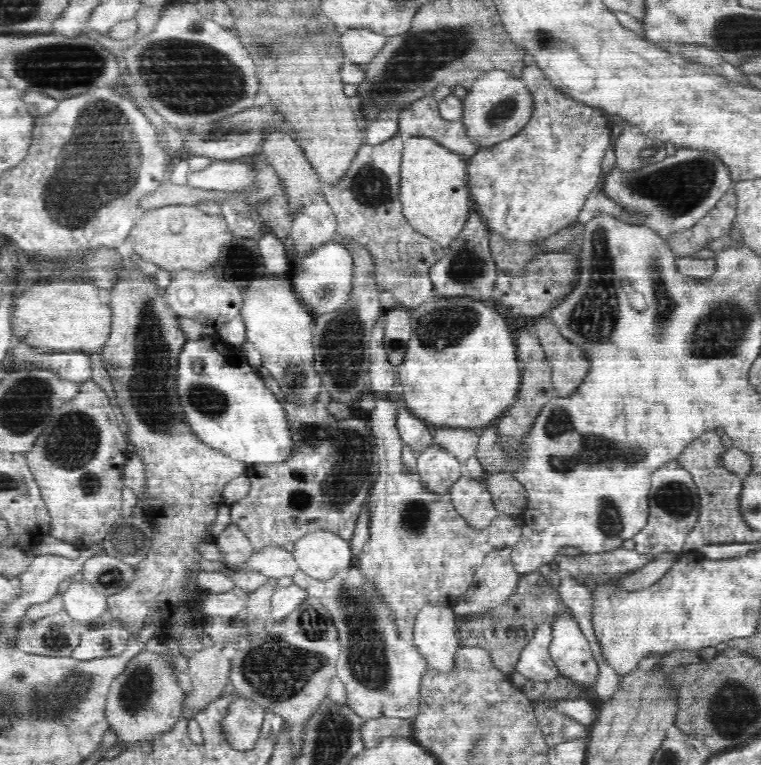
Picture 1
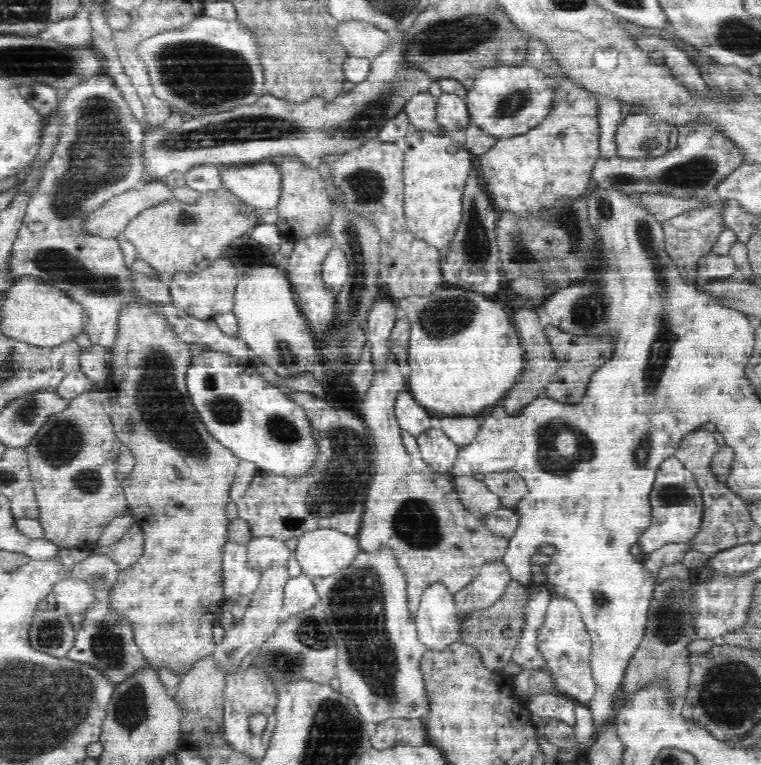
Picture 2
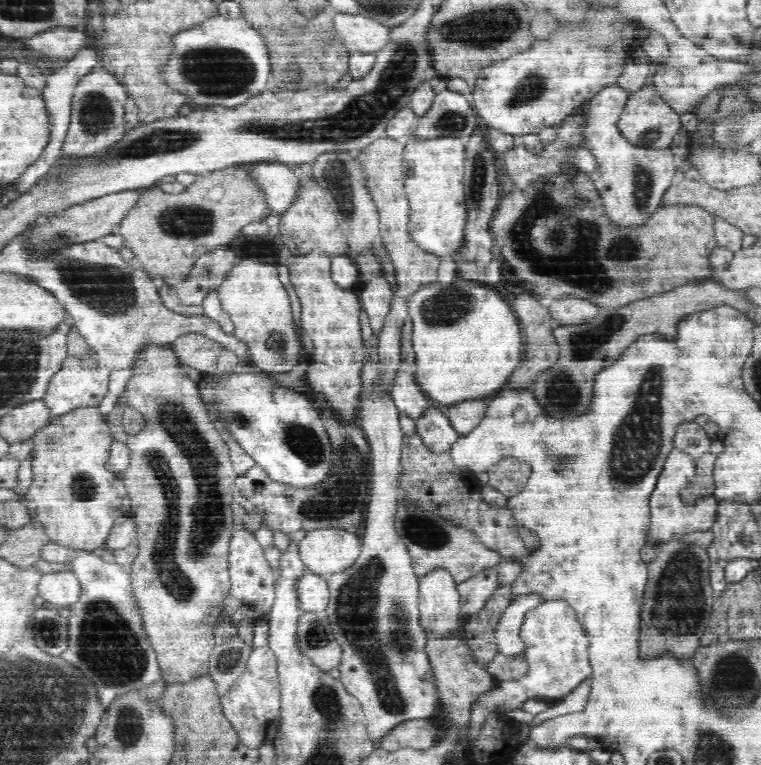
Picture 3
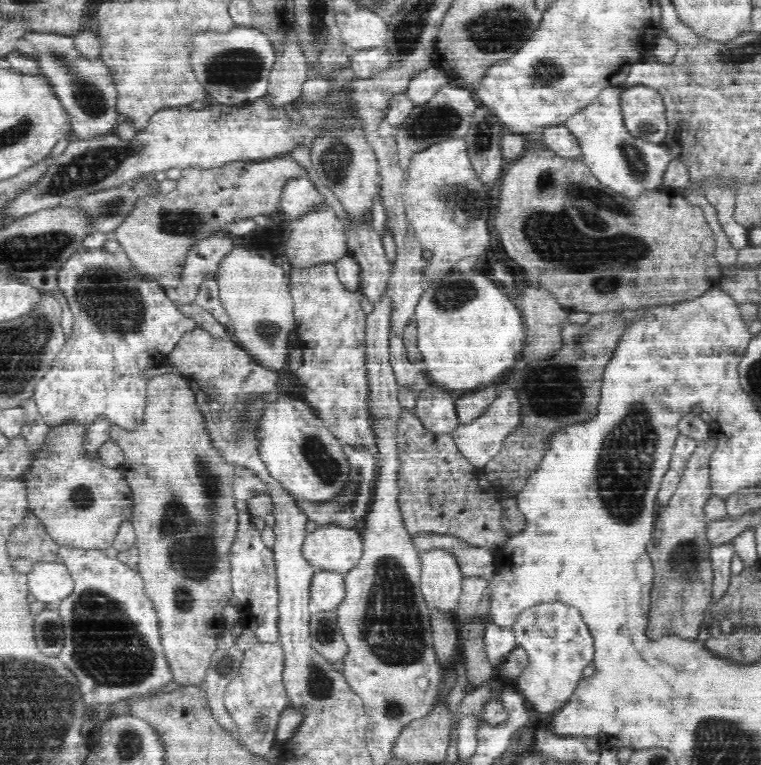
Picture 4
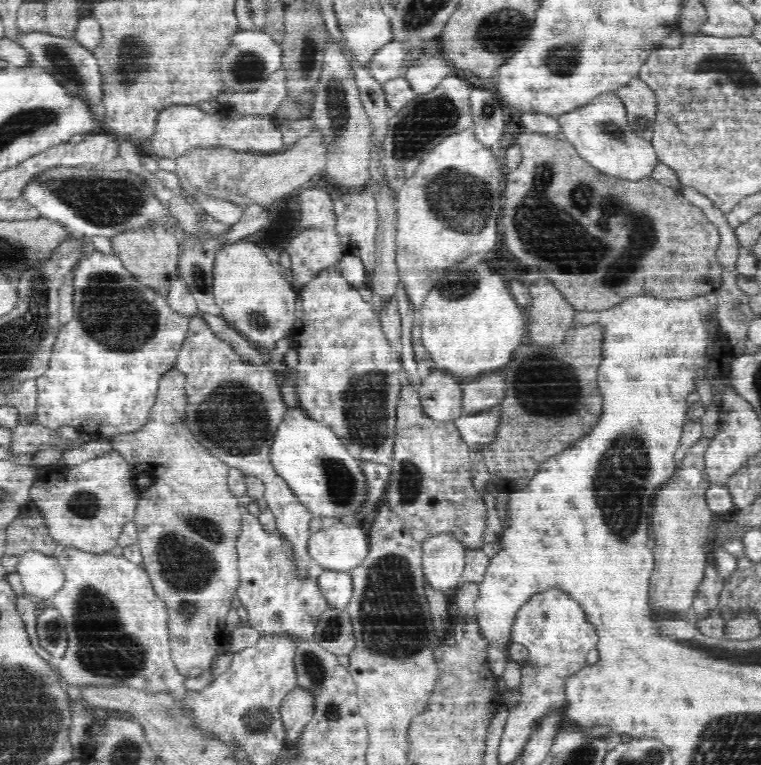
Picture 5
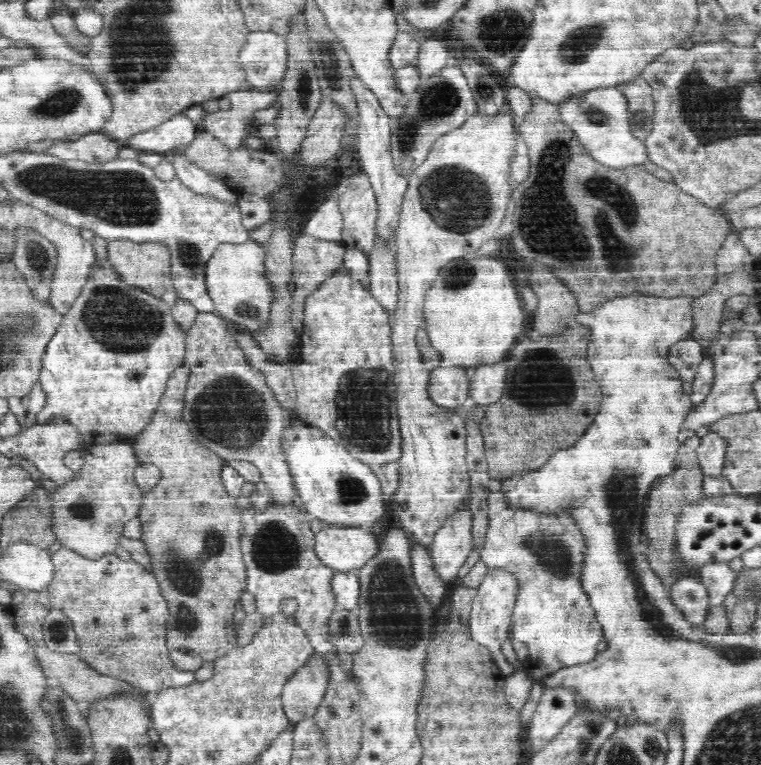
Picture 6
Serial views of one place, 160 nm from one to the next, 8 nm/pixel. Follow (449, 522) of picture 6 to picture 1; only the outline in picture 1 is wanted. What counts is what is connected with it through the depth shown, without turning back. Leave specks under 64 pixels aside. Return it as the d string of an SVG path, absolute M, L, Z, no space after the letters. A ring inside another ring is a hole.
M426 602L413 626L414 644L426 656L428 667L450 670L454 650L462 644L456 628L456 613L448 604Z

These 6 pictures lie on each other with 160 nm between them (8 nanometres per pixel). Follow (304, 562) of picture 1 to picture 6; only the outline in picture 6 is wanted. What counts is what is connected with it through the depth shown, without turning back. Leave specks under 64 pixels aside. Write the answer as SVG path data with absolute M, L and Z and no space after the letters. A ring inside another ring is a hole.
M324 526L316 533L315 551L326 566L336 572L361 569L381 547L372 528Z

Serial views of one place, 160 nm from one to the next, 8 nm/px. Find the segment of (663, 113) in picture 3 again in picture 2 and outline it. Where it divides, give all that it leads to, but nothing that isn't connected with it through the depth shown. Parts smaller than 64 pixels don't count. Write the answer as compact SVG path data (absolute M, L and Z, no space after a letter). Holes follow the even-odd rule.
M646 108L628 109L615 134L618 156L651 159L665 155L674 126L673 122L654 117Z

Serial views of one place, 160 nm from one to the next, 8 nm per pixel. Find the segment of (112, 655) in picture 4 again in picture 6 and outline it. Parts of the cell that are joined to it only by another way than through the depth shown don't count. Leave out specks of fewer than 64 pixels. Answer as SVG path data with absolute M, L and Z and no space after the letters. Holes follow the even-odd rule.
M66 547L50 553L50 561L54 574L46 590L51 608L61 610L72 621L81 646L78 654L80 658L98 672L146 691L158 692L164 688L189 685L197 681L195 671L178 670L172 666L165 639L168 607L161 596L157 578L144 565L133 560L121 560L116 553L108 553L91 561Z

